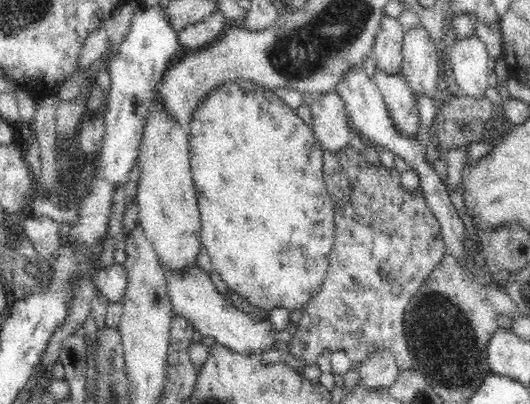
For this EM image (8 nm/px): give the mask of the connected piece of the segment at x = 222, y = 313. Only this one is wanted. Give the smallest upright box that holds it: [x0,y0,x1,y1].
[162,263,278,355]

